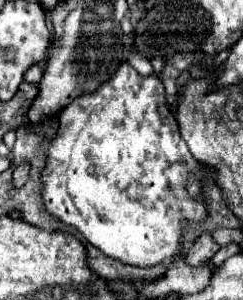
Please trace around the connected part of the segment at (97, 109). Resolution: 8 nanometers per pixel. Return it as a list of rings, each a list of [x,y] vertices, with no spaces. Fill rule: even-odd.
[[[121,63],[115,71],[115,75],[111,75],[111,79],[107,79],[107,83],[99,85],[99,89],[95,93],[83,93],[79,95],[71,105],[67,105],[61,113],[59,113],[59,129],[57,129],[57,135],[55,139],[51,141],[49,145],[49,159],[47,159],[47,165],[45,169],[41,171],[41,197],[43,197],[43,203],[45,203],[45,209],[47,213],[51,213],[53,217],[57,217],[61,223],[65,225],[71,225],[75,227],[79,233],[83,233],[83,237],[95,245],[97,249],[101,249],[105,255],[121,261],[121,263],[127,263],[127,265],[135,265],[135,267],[153,267],[153,265],[161,265],[161,263],[167,263],[175,257],[179,257],[183,253],[183,249],[187,247],[187,233],[189,233],[189,227],[193,225],[201,225],[201,223],[207,223],[209,219],[209,211],[207,211],[207,197],[201,189],[199,197],[191,197],[189,191],[187,191],[187,181],[189,177],[197,177],[197,181],[203,185],[203,181],[215,181],[217,177],[217,169],[209,167],[209,165],[203,165],[199,163],[187,143],[183,141],[181,133],[179,133],[179,125],[167,105],[167,95],[165,95],[165,87],[163,87],[163,81],[159,79],[157,73],[151,73],[147,77],[139,75],[131,65],[127,63]]]

